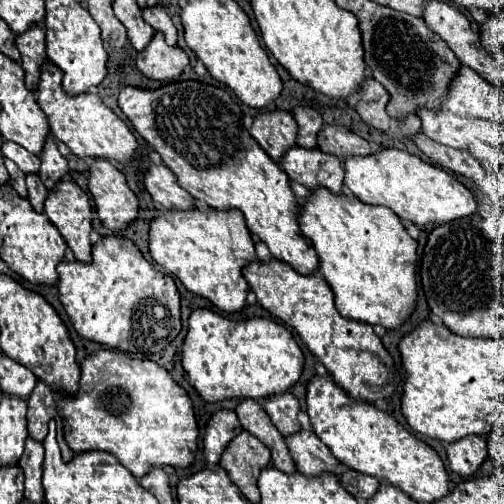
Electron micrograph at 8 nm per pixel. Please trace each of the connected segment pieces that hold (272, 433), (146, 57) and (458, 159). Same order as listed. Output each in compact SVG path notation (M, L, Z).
M242 400L236 408L236 414L238 414L242 428L246 432L250 432L252 436L256 436L262 444L266 444L272 450L272 466L274 468L278 468L280 472L286 472L286 474L298 472L284 436L276 430L276 426L268 418L268 414L264 412L260 402Z
M160 32L154 34L152 42L136 56L138 70L150 78L160 82L172 82L178 80L182 70L188 64L188 56L178 46L172 48L164 42L164 36Z
M422 132L416 134L412 140L440 168L444 168L448 172L462 174L462 176L474 180L476 184L480 184L484 180L486 170L478 164L478 160L468 150L454 150L450 146L442 146L442 144L426 138Z

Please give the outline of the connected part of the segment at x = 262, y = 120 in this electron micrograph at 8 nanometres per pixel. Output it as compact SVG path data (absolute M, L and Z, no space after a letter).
M282 110L258 114L250 130L252 138L270 154L274 162L278 162L296 144L296 132L298 126L292 114Z

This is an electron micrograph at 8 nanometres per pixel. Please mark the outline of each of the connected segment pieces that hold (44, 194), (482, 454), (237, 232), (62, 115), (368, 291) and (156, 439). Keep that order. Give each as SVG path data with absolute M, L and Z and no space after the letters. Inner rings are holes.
M28 174L26 184L28 184L28 200L30 200L32 208L36 212L44 212L44 200L48 198L48 188L40 182L40 178L36 174Z
M468 436L446 446L448 464L460 476L472 476L488 456L488 446L480 436Z
M214 208L204 212L202 210L190 210L190 212L168 210L164 214L158 214L158 218L154 218L150 224L150 254L154 262L162 266L166 272L174 274L186 286L186 290L210 300L216 308L230 314L240 312L244 308L246 296L248 296L248 282L242 276L242 270L250 262L256 262L258 258L256 258L252 236L238 210L228 210L228 212L220 212Z
M44 62L40 84L38 84L38 104L46 114L52 134L62 140L76 156L80 158L106 158L116 160L120 164L128 164L134 160L138 142L130 128L108 108L96 94L80 94L68 96L62 90L62 70L52 62Z
M320 188L312 190L312 198L300 208L300 228L312 240L320 256L320 274L334 292L336 308L342 316L366 322L370 326L384 326L386 330L400 328L416 310L416 262L418 242L406 232L400 218L384 206L368 206L356 198L338 196Z
M98 350L82 362L82 380L76 396L56 398L58 412L64 418L64 438L78 452L102 450L114 454L136 478L146 476L152 468L192 466L198 450L198 426L192 410L192 400L182 386L166 372L166 368L144 358L132 358L120 350Z

